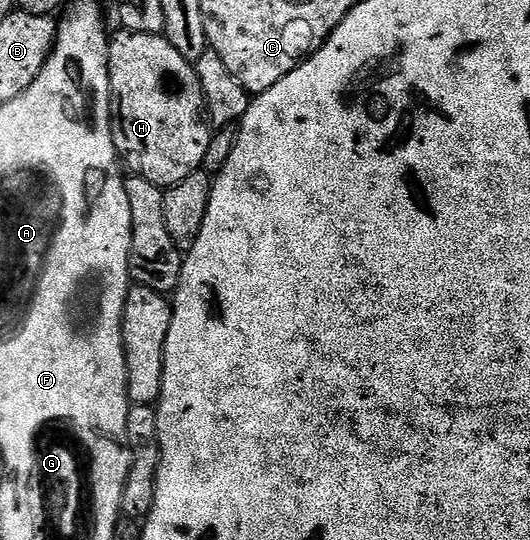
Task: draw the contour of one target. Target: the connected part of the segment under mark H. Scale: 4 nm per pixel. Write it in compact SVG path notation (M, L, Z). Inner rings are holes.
M118 30L109 37L110 57L110 125L114 135L114 145L119 157L130 167L129 171L142 176L160 189L167 189L176 182L184 182L188 174L202 168L208 153L212 128L204 111L206 103L200 90L200 78L194 64L176 51L176 46L166 40L165 35L140 34Z

